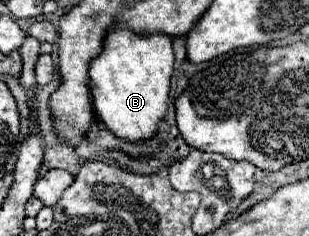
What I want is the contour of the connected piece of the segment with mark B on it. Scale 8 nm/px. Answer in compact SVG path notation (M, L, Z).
M116 24L106 32L102 52L90 60L90 94L98 118L122 140L140 142L156 134L158 122L168 110L170 76L174 66L172 38L168 34L142 36Z

